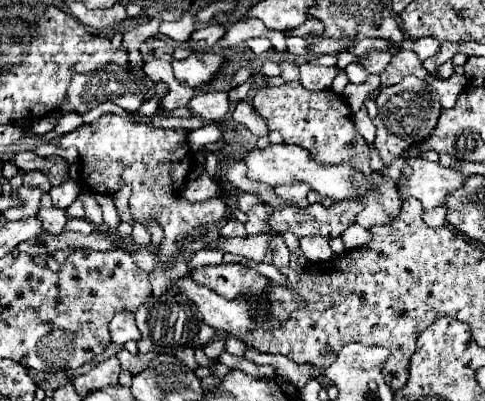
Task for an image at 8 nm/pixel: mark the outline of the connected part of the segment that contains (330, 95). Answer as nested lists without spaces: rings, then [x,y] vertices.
[[[288,82],[280,88],[260,88],[252,98],[252,106],[260,116],[268,120],[268,130],[278,130],[286,144],[306,148],[312,158],[316,158],[316,162],[352,162],[352,166],[356,166],[356,170],[360,170],[362,174],[372,172],[368,144],[364,142],[364,138],[360,138],[344,96],[332,90],[310,92],[300,82]]]

